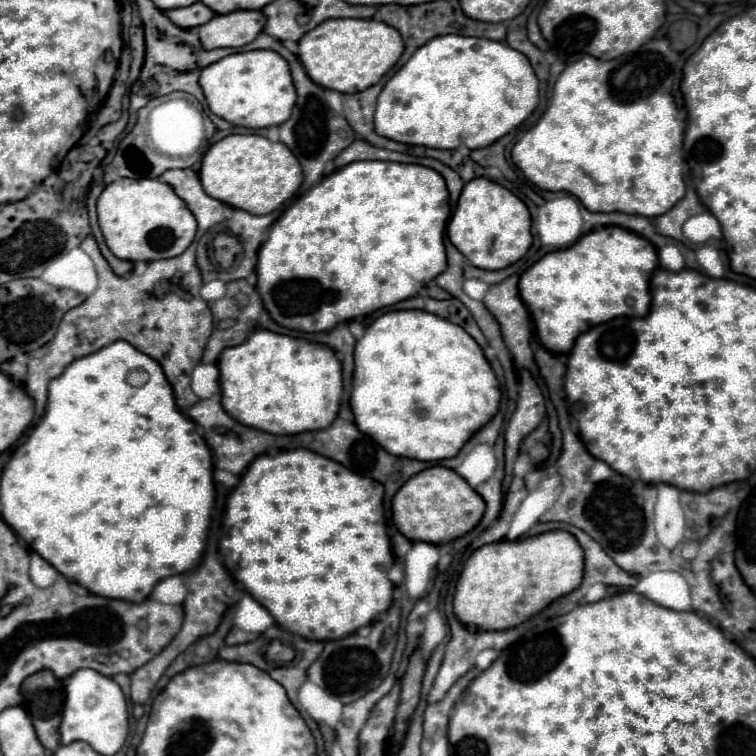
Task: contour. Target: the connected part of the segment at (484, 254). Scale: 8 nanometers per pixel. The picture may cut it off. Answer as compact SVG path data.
M474 178L464 184L446 234L472 266L482 270L500 270L518 262L528 252L532 244L530 228L530 212L518 196L488 178Z

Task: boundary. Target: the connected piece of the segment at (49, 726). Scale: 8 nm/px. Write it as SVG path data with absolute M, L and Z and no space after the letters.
M50 670L36 672L28 676L22 684L22 708L28 712L36 736L42 746L54 752L60 746L58 728L62 722L62 708L66 700L66 690L60 678L56 678Z

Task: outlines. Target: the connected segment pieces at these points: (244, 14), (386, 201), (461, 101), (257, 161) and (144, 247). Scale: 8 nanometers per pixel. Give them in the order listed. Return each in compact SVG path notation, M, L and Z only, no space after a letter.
M238 10L224 16L214 16L198 28L200 42L206 50L232 46L240 48L250 44L266 26L266 16L260 10Z
M378 160L352 162L338 168L272 224L268 240L258 250L256 264L256 288L262 304L278 326L316 334L416 296L424 284L446 270L444 228L448 218L446 182L432 168Z
M448 34L438 36L418 48L414 56L386 82L378 96L374 124L380 136L402 144L442 150L456 150L464 146L468 150L478 150L494 144L498 138L522 124L536 106L538 78L522 52L504 42Z
M230 134L212 144L204 154L200 182L210 198L262 216L278 210L296 194L302 184L302 168L282 142L270 142L256 134Z
M120 178L98 198L98 224L112 254L128 262L180 256L196 236L196 220L174 190L160 180Z

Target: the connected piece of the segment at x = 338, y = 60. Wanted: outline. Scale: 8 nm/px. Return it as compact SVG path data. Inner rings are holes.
M326 20L298 42L298 58L310 80L342 94L356 94L378 84L402 52L404 42L398 30L376 20Z

